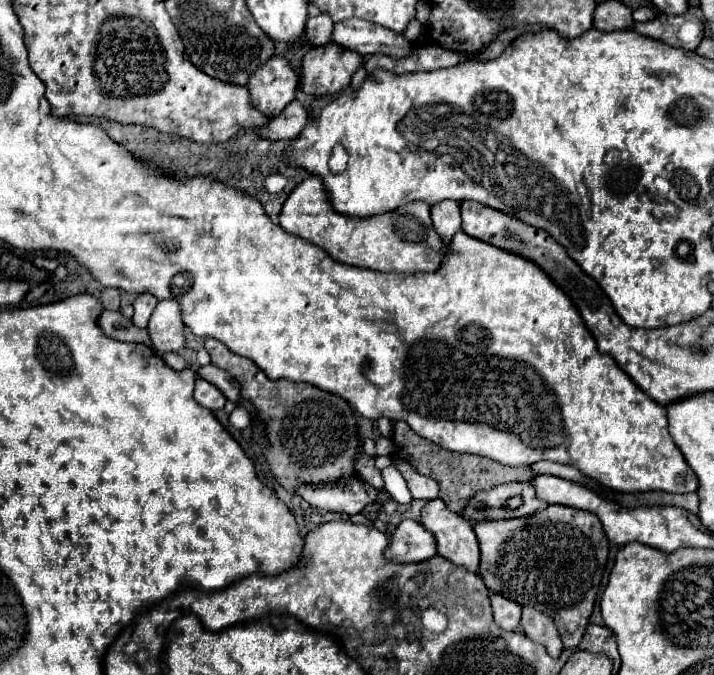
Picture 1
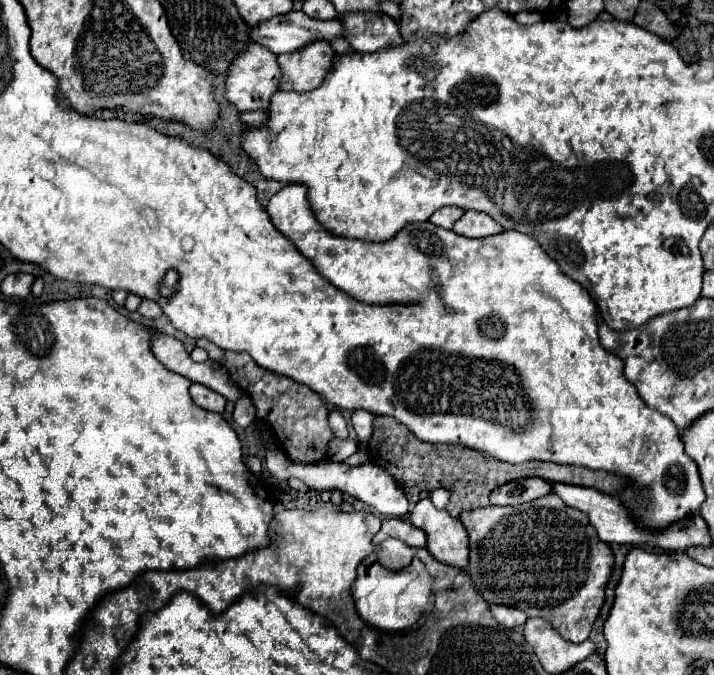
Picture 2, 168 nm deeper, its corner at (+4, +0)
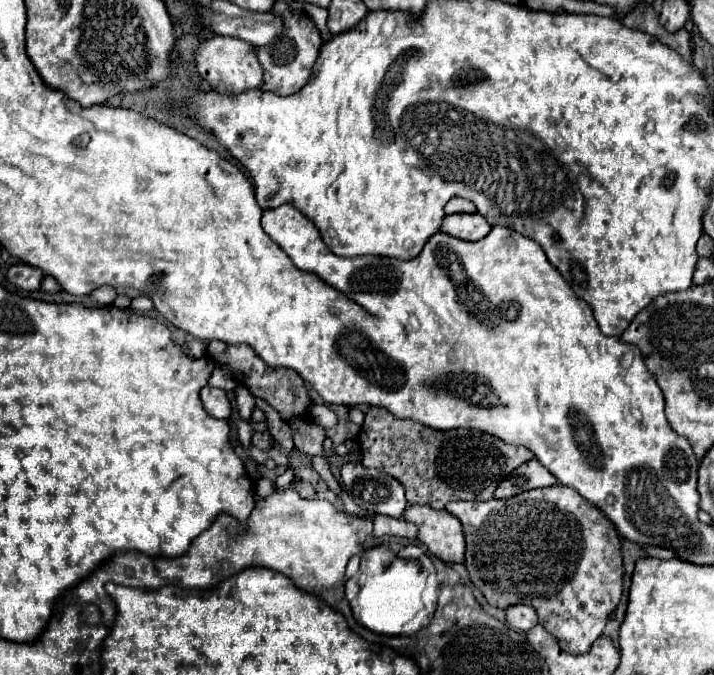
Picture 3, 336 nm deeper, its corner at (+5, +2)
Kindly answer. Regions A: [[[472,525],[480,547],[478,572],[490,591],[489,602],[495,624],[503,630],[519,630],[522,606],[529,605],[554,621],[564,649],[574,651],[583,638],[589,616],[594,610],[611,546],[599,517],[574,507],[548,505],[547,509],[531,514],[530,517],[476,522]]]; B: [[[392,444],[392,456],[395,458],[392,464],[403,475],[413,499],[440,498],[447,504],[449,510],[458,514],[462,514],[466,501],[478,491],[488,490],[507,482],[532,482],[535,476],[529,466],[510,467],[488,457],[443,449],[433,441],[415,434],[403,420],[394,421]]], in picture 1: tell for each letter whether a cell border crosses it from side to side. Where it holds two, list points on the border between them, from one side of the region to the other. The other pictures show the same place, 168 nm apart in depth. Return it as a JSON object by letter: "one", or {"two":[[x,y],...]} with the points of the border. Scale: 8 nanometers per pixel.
{"A":{"two":[[490,593],[499,592],[521,606]]},"B":{"two":[[395,459],[406,460],[419,472],[433,479],[438,485],[439,497]]}}

